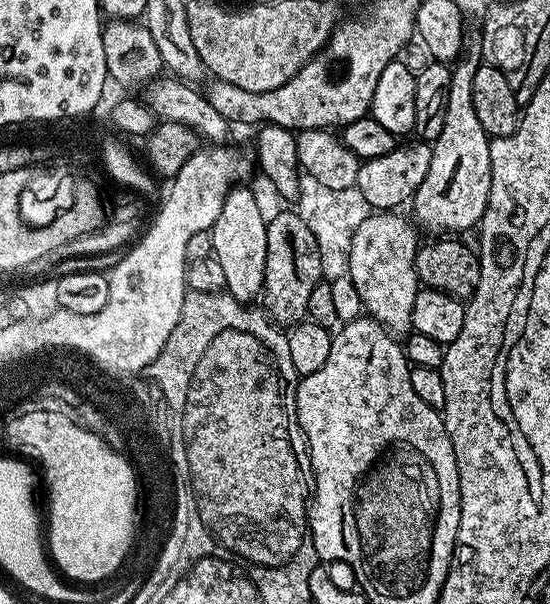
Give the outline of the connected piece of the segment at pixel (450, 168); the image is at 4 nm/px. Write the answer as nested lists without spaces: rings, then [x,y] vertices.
[[[478,32],[467,33],[464,39],[465,53],[453,63],[450,71],[448,108],[444,114],[444,128],[432,144],[432,164],[424,184],[414,193],[412,218],[423,231],[426,230],[470,230],[481,223],[488,192],[492,184],[492,160],[490,159],[489,134],[484,132],[484,124],[476,116],[472,105],[472,80],[480,65],[479,47],[482,35]]]

